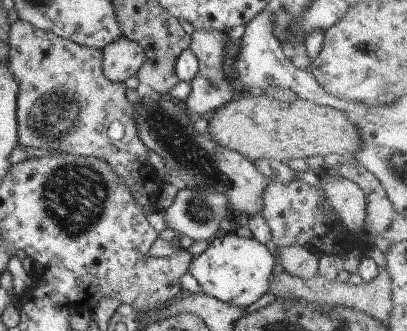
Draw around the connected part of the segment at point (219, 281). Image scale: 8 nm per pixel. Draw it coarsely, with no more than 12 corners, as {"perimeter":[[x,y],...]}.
{"perimeter":[[233,229],[188,273],[204,295],[245,308],[268,291],[272,256]]}

